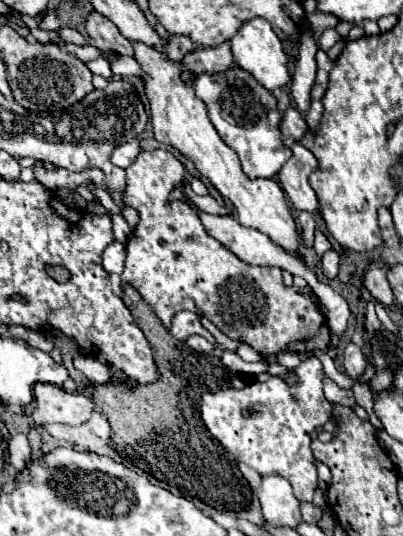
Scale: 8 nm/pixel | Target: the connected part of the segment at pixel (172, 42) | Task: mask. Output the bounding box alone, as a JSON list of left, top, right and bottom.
[155,24,193,60]

